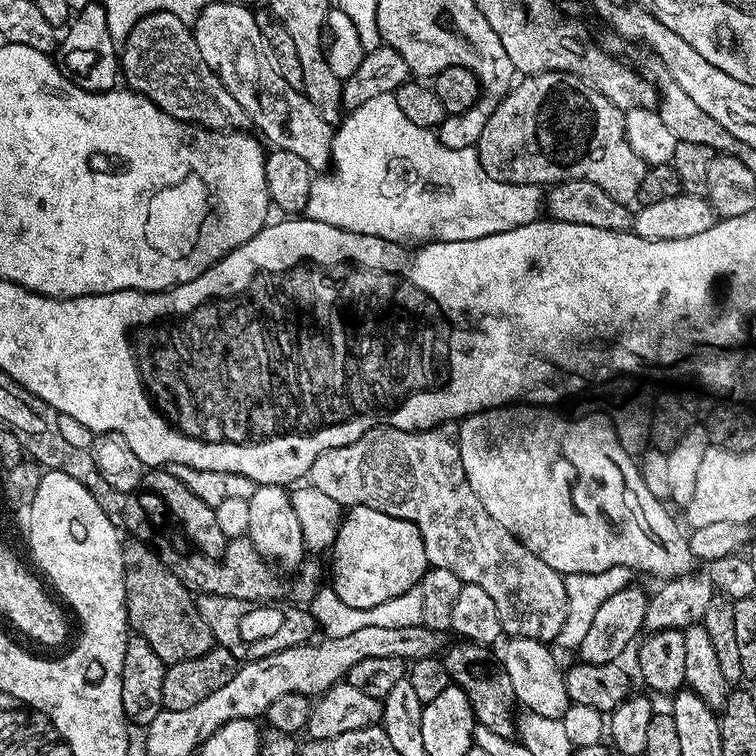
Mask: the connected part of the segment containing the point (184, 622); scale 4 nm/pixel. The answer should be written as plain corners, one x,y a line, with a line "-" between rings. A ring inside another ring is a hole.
128,538
123,541
124,549
122,550
122,562
124,563
124,589
126,590
126,610
128,611
128,627
135,635
146,638
146,642
150,642
150,650
153,657
158,661
161,660
161,665
167,666
170,664
178,664
180,662
190,662
190,658
202,658
202,654
206,654
214,646
210,627
206,626
198,610
196,609
196,601
193,593
190,591
178,577
174,575
172,569
160,559
159,551
151,543
138,540
135,538

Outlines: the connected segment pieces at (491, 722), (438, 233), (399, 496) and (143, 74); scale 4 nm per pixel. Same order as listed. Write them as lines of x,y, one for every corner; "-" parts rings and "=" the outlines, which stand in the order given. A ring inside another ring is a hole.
456,642
456,645
443,653
442,659
451,683
461,688
470,698
470,704
476,715
479,727
494,730
494,734
516,736
516,722
512,707
517,707
518,701
514,694
514,686
510,682
510,674
504,672
504,665
499,659
491,656
489,649
482,644
471,642
=
390,92
370,98
370,102
362,102
362,106
351,109
350,114
343,117
332,138
330,168
313,179
307,219
326,222
354,234
392,240
395,244
411,242
419,246
434,240
462,242
486,238
490,234
526,226
542,212
541,185
507,184
490,178
490,174
482,170
475,148
450,150
433,129
414,126
=
445,421
434,428
424,429
420,432
402,431
397,428
389,428
387,425
380,425
364,432
362,438
350,442
346,446
338,446
326,450
328,454
328,497
334,498
345,509
366,506
389,514
394,518
402,518
409,521
422,534
423,549
426,550
426,558
429,567
446,569
458,577
461,583
480,586
494,600
494,606
498,609
499,624
501,631
511,639
530,638
534,641
542,641
550,644
560,637
562,626
565,625
566,616
569,614
569,598
566,594
563,576
556,570
550,568
537,555
529,552
517,539
513,538
504,528
497,528
496,524
488,514
481,508
477,501
477,495
469,488
469,480
461,466
461,454
459,443
455,440
459,437
459,427
453,421
=
155,12
137,20
136,25
128,31
122,44
122,51
118,56
118,64
122,69
122,80
129,89
140,92
160,107
166,114
179,120
187,120
189,124
199,124
206,128
217,130
227,129
229,126
240,126
245,123
243,110
234,102
230,90
222,86
218,74
210,66
206,66
206,58
196,45
193,29
182,19
169,12

